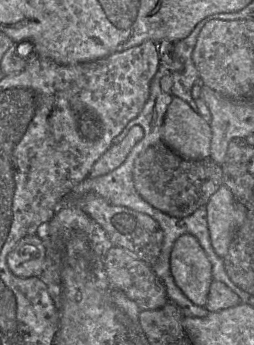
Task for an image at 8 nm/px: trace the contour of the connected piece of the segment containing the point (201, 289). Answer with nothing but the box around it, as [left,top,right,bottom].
[170,234,213,307]

